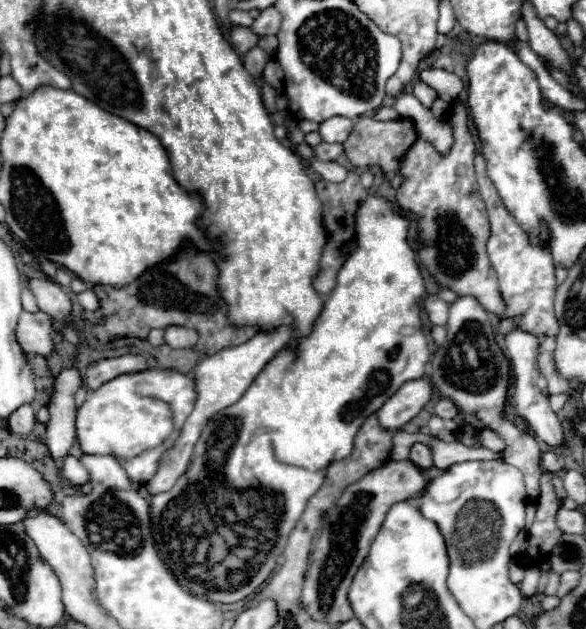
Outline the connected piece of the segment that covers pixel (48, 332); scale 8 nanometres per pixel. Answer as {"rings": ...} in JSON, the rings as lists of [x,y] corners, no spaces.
{"rings":[[[22,312],[16,328],[16,336],[24,352],[36,354],[42,358],[50,358],[56,352],[54,346],[54,320],[46,316],[46,312]]]}

